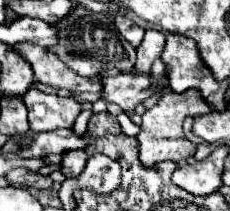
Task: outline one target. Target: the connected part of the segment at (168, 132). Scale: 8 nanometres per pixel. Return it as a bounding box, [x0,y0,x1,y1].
[137,89,209,167]

